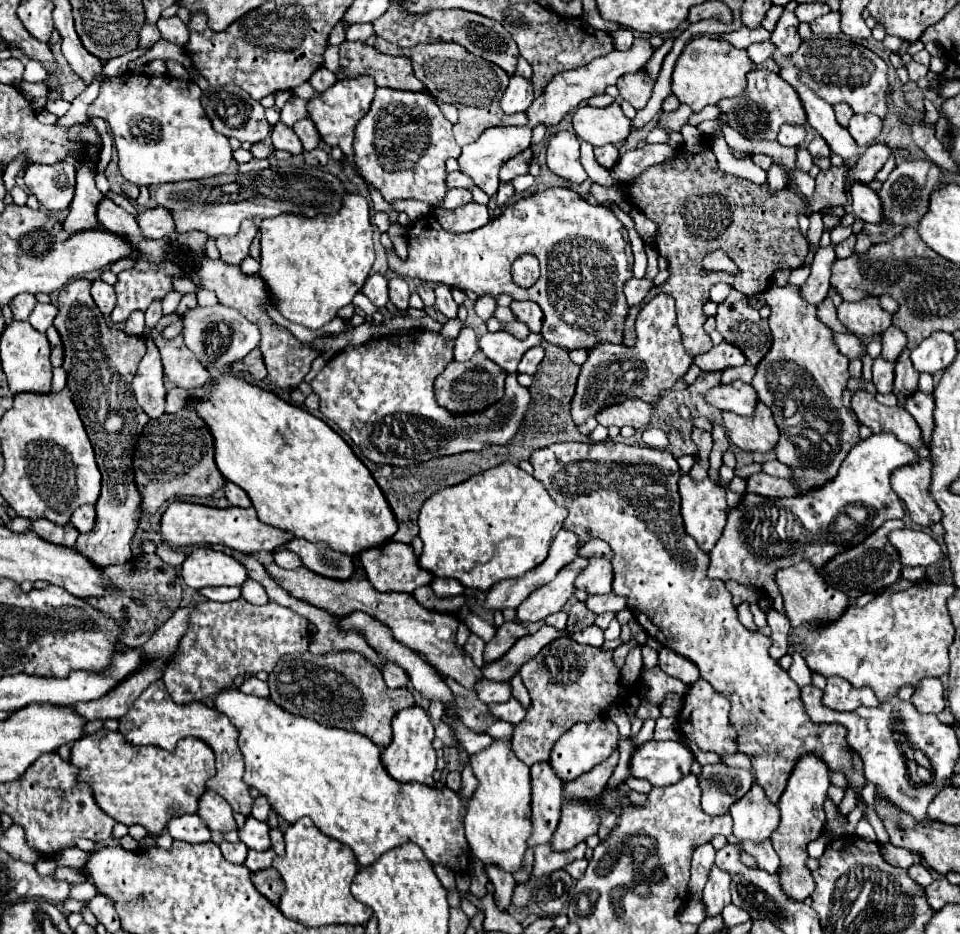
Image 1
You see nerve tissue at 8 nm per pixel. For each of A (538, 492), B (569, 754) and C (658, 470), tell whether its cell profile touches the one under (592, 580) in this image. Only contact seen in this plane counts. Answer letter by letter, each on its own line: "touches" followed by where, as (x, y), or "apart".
A: apart
B: apart
C: touches (613, 576)

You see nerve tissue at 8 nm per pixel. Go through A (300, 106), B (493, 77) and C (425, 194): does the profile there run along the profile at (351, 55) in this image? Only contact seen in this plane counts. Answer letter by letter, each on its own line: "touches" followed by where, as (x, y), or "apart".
A: apart
B: touches (411, 64)
C: touches (401, 89)

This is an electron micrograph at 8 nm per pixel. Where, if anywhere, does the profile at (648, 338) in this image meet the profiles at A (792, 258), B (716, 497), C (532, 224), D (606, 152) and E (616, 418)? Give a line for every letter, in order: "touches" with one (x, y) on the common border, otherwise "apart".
A: touches (677, 322)
B: apart
C: touches (605, 340)
D: apart
E: touches (623, 402)

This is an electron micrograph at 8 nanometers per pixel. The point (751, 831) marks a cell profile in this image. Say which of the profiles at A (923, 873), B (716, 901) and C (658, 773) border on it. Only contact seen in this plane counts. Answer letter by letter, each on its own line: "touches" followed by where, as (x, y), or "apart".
A: apart
B: apart
C: apart

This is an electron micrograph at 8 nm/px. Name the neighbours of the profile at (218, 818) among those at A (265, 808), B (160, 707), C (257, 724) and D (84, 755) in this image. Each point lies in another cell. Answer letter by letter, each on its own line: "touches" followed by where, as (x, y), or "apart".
A: apart
B: touches (222, 798)
C: apart
D: touches (198, 801)

